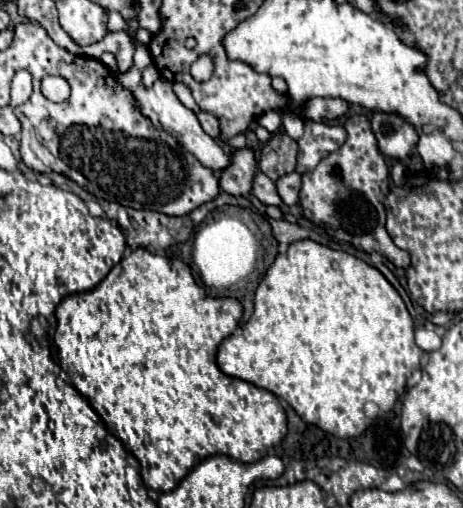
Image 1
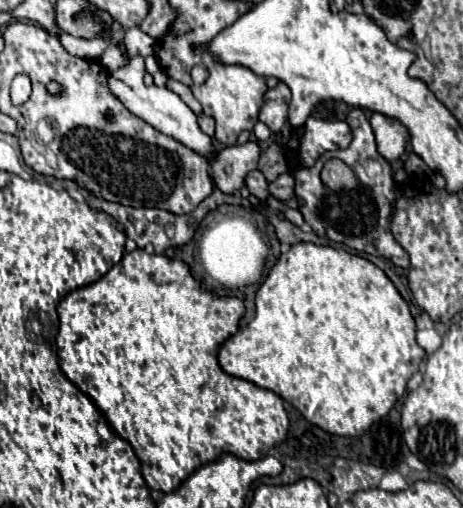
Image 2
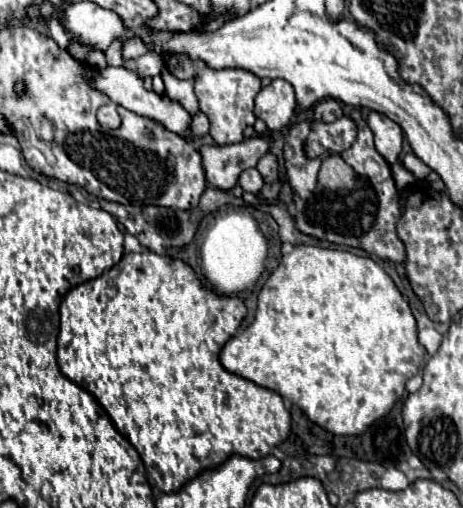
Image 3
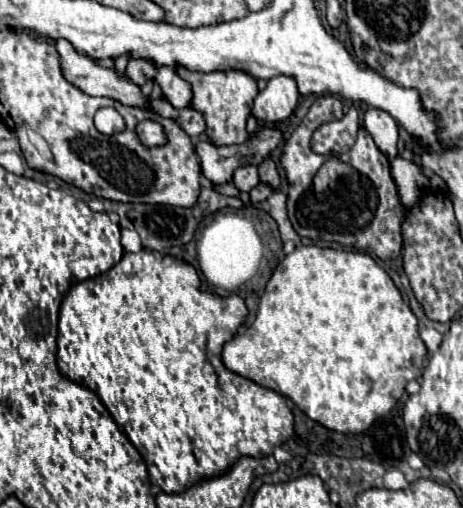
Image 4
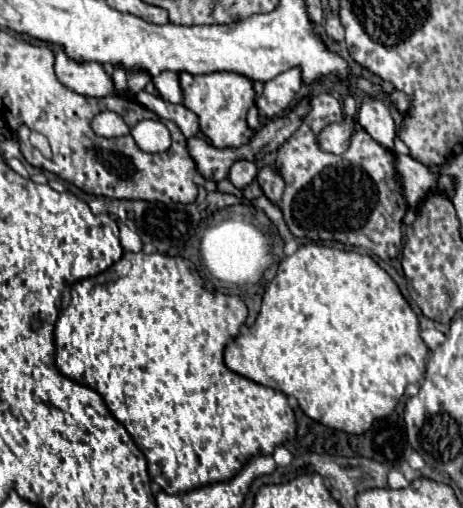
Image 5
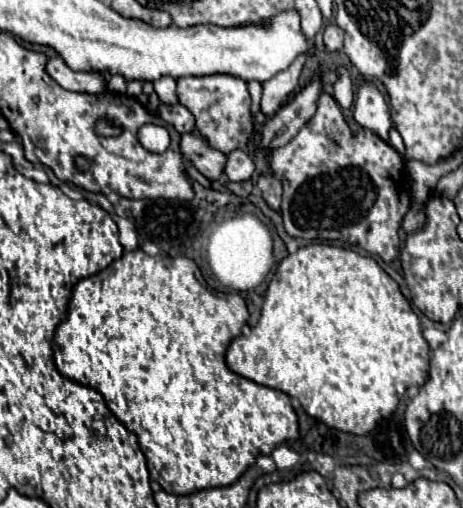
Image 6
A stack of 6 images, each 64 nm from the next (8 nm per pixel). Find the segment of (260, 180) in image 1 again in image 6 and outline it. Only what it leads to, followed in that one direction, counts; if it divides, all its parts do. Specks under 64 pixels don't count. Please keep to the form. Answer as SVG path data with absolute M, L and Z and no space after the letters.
M232 150L226 154L226 164L224 164L224 174L232 182L242 182L250 180L254 172L254 162L244 150Z

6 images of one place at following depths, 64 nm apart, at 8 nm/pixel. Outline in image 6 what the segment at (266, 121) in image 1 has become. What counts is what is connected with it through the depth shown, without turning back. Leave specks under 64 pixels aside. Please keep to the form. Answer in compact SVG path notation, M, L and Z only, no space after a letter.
M300 54L296 58L296 62L292 62L286 70L282 70L276 76L272 76L270 80L262 82L262 102L260 102L260 108L262 108L262 112L266 116L272 116L282 104L288 102L290 94L298 86L298 78L300 78L304 62L306 62L306 58L304 58L304 54Z

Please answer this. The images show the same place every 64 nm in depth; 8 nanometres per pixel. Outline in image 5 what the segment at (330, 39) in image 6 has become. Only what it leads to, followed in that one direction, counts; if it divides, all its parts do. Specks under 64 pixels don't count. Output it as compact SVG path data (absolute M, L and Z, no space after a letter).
M330 14L330 16L326 18L326 34L328 34L328 38L332 38L334 42L342 42L342 40L344 40L344 28L340 26L338 16Z

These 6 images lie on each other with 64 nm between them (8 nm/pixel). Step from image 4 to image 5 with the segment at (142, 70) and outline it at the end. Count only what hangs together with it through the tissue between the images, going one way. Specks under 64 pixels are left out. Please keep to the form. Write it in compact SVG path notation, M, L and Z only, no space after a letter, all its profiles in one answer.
M130 72L128 74L128 90L130 90L130 94L136 96L140 90L144 90L148 80L150 80L150 76L146 72Z

